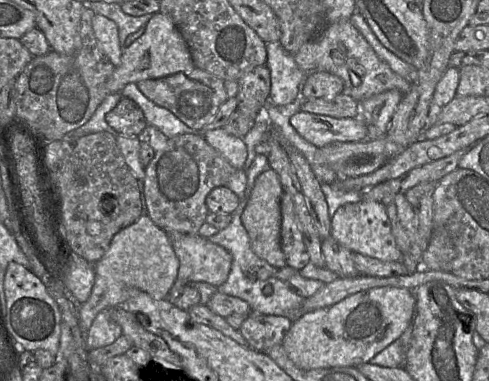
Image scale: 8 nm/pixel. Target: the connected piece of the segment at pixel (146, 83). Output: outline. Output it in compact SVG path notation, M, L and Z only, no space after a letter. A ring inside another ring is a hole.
M199 68L157 79L141 80L136 85L148 99L156 105L168 109L181 122L196 132L202 130L213 120L220 106L228 99L224 80Z

